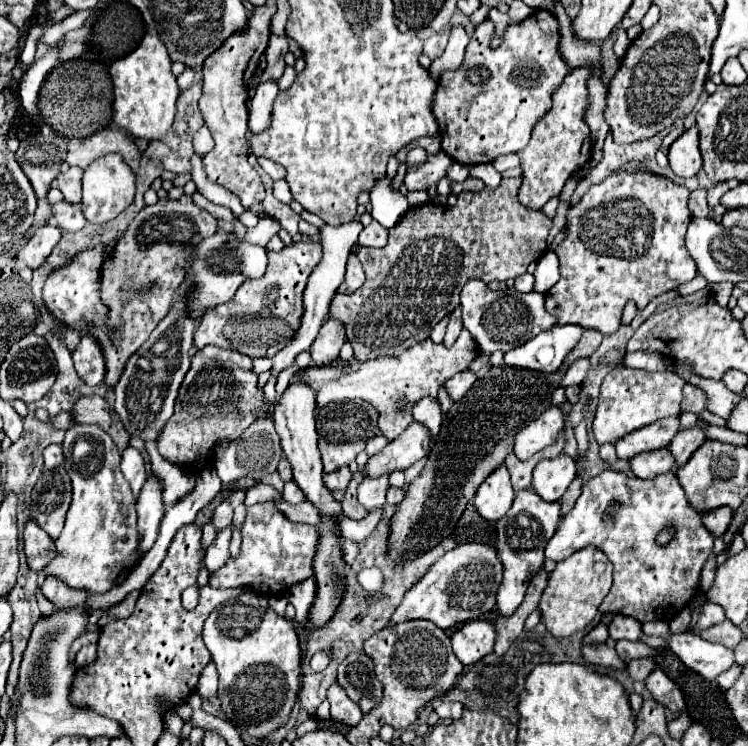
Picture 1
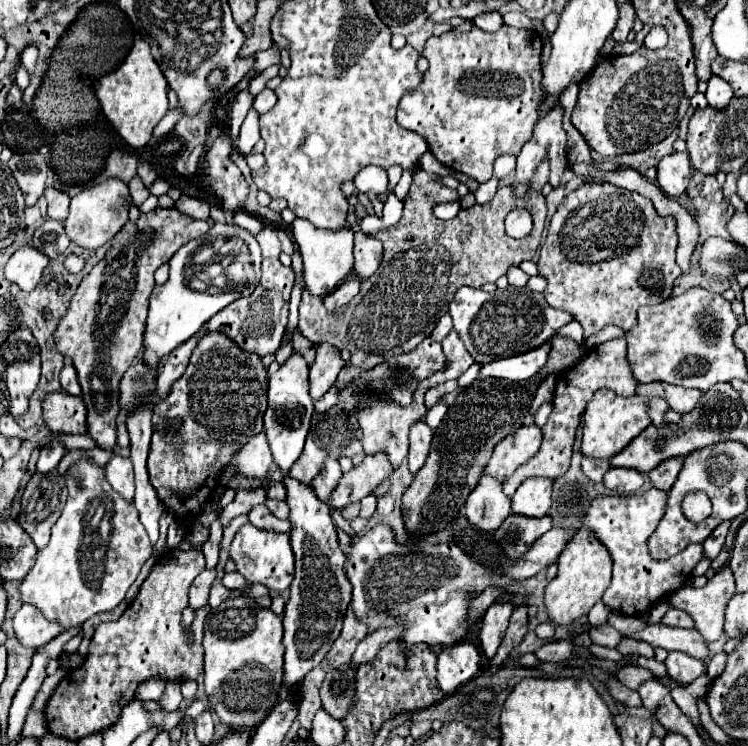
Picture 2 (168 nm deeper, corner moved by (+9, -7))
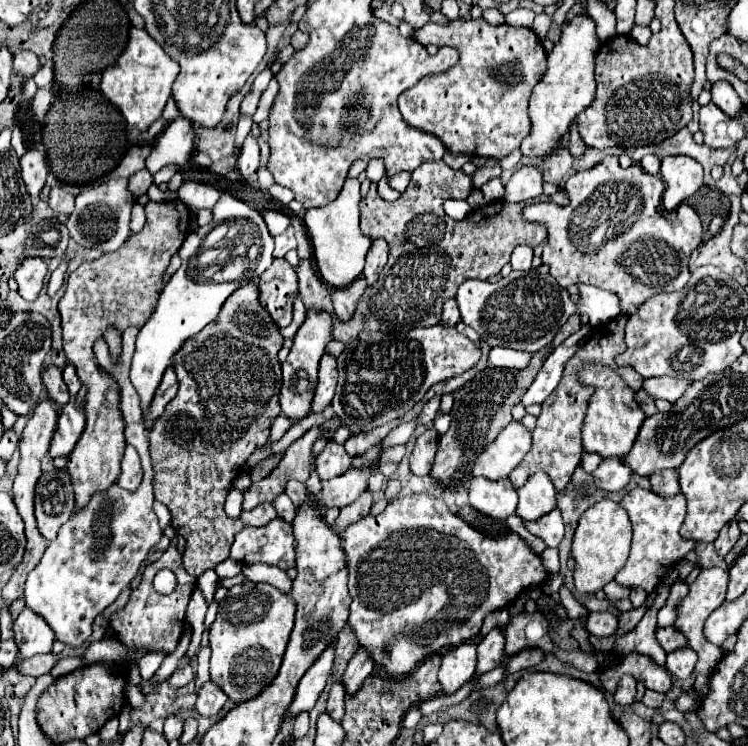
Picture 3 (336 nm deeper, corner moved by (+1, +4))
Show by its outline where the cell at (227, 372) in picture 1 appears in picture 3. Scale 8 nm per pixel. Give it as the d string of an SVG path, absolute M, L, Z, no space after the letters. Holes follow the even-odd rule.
M249 281L247 285L239 287L237 293L229 297L229 301L225 301L217 321L213 321L213 325L205 325L197 337L185 341L181 351L177 351L177 357L173 357L173 367L179 379L179 393L171 403L167 403L163 415L153 423L149 451L155 471L155 499L169 507L173 513L171 527L177 535L187 539L183 563L191 575L199 577L203 571L225 561L235 535L243 529L241 519L231 519L225 515L223 503L229 487L233 485L233 479L241 473L241 467L249 455L267 443L271 423L281 413L281 363L277 359L281 347L283 337L269 313L259 305L257 285ZM237 321L247 321L247 329L243 329Z

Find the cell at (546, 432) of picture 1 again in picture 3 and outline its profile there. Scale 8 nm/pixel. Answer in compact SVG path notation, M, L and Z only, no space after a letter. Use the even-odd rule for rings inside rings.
M511 421L499 437L489 445L473 465L471 475L481 475L487 479L507 477L527 455L529 445L533 445L531 429L521 425L519 421Z

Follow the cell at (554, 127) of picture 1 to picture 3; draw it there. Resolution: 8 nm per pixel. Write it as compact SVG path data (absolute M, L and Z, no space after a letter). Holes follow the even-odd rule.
M537 165L519 167L505 185L505 201L527 201L543 193L543 171Z

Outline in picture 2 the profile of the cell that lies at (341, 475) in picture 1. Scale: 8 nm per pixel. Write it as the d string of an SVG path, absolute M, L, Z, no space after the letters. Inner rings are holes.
M327 458L323 470L311 482L311 488L313 488L313 492L317 494L319 500L327 502L327 498L331 496L333 488L339 482L339 478L341 478L341 466L339 466L339 462L335 458Z

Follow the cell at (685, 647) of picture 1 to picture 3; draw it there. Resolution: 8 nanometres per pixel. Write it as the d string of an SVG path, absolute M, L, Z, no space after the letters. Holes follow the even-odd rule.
M689 647L675 649L673 653L667 653L665 667L669 669L671 675L675 675L679 679L687 679L693 673L695 665L697 665L697 653Z

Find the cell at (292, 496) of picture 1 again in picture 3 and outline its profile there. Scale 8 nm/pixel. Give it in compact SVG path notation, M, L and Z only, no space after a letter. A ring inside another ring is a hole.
M285 493L277 495L277 499L273 501L273 505L275 505L275 509L277 509L279 517L283 517L287 523L291 523L291 521L293 521L293 517L295 517L295 513L297 513L297 507L293 505L293 501L291 501Z

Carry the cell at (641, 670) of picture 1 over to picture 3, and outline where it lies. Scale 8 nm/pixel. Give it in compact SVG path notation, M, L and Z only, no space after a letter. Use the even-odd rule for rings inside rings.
M623 675L615 691L615 701L619 705L629 705L635 701L635 695L637 695L637 679L633 675Z

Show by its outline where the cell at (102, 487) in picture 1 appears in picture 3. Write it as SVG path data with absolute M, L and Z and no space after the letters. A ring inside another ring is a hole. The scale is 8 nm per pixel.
M145 467L145 477L137 491L131 493L115 483L113 487L105 489L105 493L93 493L89 505L73 513L73 517L59 529L57 539L47 545L39 565L29 573L25 583L27 607L33 609L37 615L41 615L55 631L55 639L63 641L65 645L81 647L89 639L93 619L107 605L111 605L125 587L131 585L131 581L137 577L141 563L147 559L149 551L159 543L161 527L153 511L155 497L151 477L153 477L151 467Z

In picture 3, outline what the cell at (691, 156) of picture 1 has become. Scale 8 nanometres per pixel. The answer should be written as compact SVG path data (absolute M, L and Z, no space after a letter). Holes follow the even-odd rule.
M669 155L661 161L661 179L665 183L663 205L675 209L703 185L703 167L687 155Z

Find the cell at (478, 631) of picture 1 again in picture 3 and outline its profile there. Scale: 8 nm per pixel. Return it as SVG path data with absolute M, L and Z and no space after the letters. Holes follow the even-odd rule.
M461 643L449 649L441 657L439 683L447 695L455 693L461 685L465 685L475 675L475 667L477 667L475 649L477 649L475 643Z

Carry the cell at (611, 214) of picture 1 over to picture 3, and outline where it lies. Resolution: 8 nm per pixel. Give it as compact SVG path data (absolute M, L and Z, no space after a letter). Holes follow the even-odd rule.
M605 157L593 169L571 175L567 181L567 195L567 207L559 207L553 203L533 203L523 209L525 221L543 223L547 227L549 237L543 247L543 263L551 267L549 273L557 279L563 289L575 285L595 285L599 289L611 291L619 297L621 313L625 313L627 317L633 315L639 305L655 293L685 289L689 281L687 261L691 251L697 249L703 241L703 225L695 209L687 203L681 203L677 207L675 221L669 221L659 215L657 207L661 205L663 197L663 181L659 175L649 175L639 165L621 169L617 157ZM595 231L601 231L603 235L599 245L595 245Z

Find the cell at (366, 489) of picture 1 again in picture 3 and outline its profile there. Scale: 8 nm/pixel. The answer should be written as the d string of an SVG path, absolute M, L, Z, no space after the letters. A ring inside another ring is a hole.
M365 491L355 503L351 503L351 505L347 505L347 507L341 509L341 513L339 513L339 517L337 517L337 521L335 521L335 525L331 529L335 533L339 533L341 529L345 529L347 525L351 525L353 521L359 521L365 515L369 515L369 509L371 509L371 493Z

